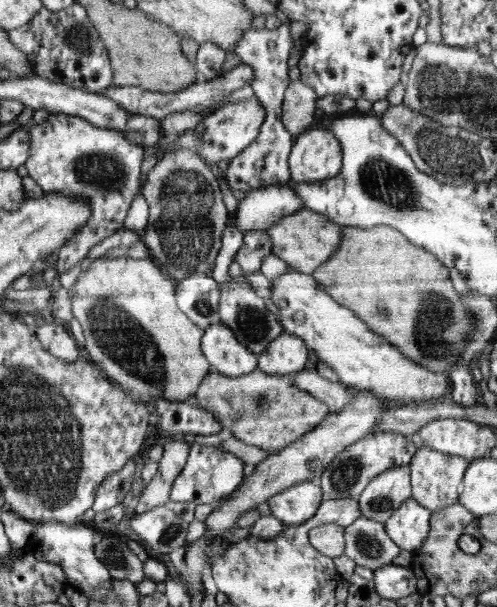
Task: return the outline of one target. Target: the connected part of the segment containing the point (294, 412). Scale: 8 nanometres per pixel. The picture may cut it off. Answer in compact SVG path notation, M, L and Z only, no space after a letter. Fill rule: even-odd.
M211 368L209 376L198 386L193 397L199 400L201 408L213 413L225 434L272 454L325 422L330 413L327 403L301 390L294 380L295 373L272 375L257 368L241 377L228 377Z

